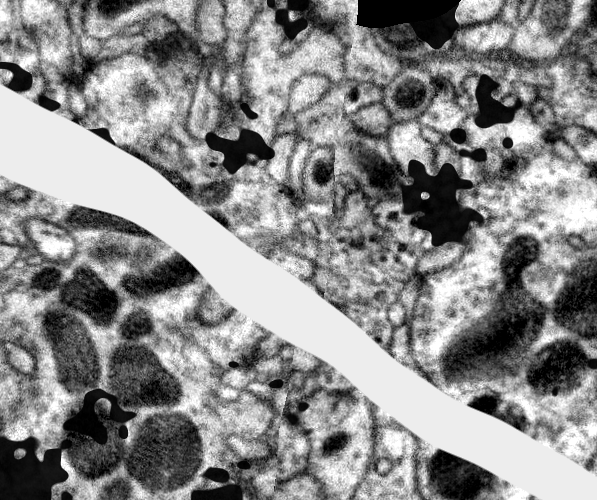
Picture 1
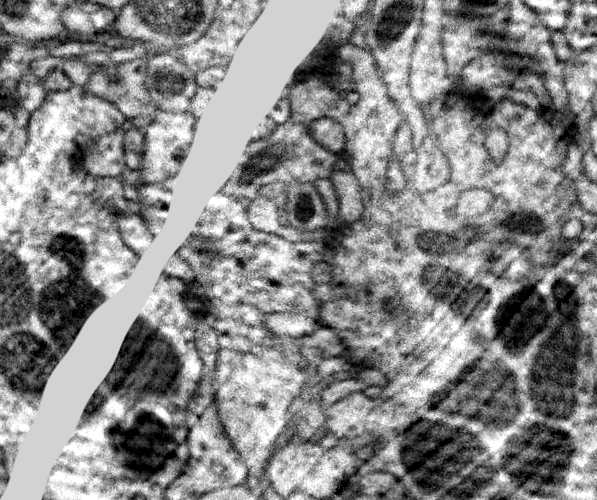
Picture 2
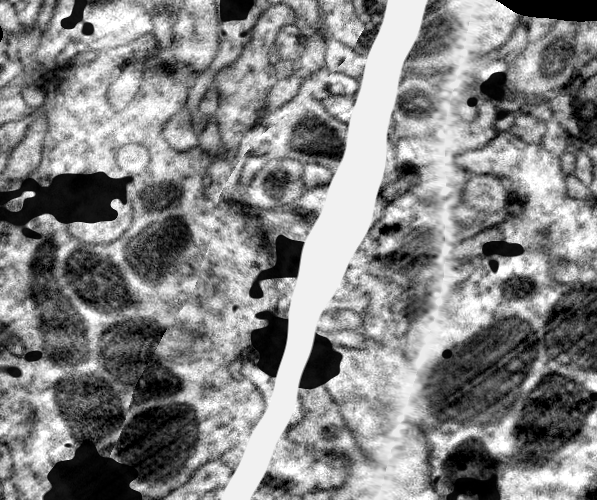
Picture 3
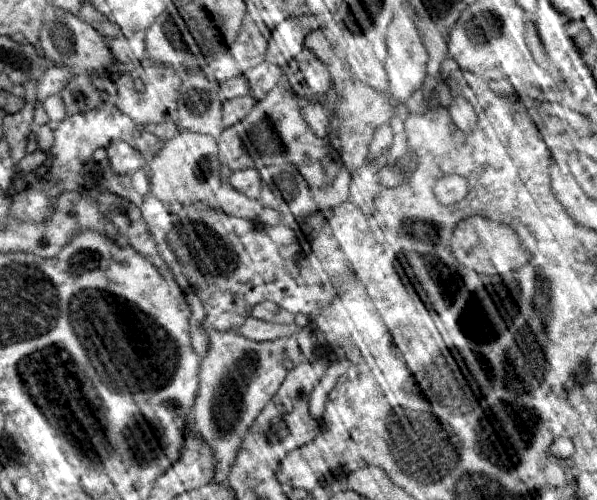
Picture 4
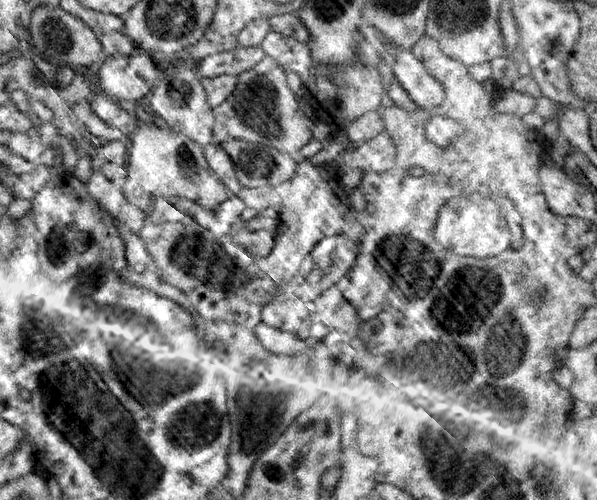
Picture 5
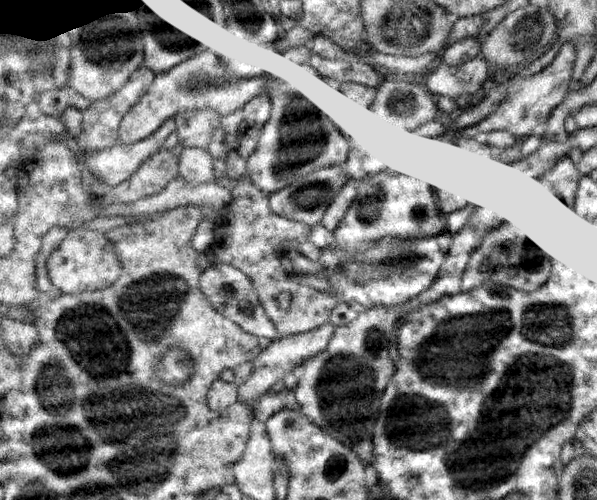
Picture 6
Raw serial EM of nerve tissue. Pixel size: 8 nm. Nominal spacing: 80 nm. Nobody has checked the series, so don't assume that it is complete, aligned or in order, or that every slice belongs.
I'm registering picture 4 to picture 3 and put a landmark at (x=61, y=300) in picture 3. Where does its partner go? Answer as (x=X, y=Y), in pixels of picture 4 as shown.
(x=525, y=330)

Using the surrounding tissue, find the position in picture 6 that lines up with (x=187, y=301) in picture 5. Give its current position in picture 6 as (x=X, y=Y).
(x=406, y=302)

